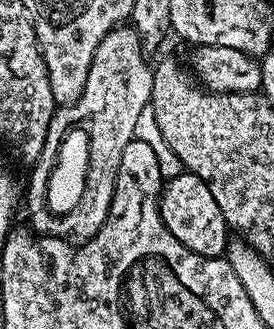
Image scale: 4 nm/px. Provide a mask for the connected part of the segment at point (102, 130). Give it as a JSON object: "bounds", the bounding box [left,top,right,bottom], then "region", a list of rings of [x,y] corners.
{"bounds":[25,27,153,241],"region":[[[116,27],[109,35],[105,35],[105,39],[101,39],[87,72],[87,82],[81,96],[73,104],[60,106],[56,110],[47,133],[47,143],[57,147],[69,137],[71,129],[77,128],[86,132],[85,187],[81,199],[71,211],[62,216],[46,215],[49,171],[46,166],[41,166],[41,163],[34,164],[27,183],[25,201],[28,213],[35,217],[29,225],[36,234],[62,237],[75,235],[76,240],[84,241],[94,237],[104,225],[112,205],[121,155],[128,143],[134,140],[141,111],[148,109],[151,103],[153,69],[150,64],[147,66],[147,61],[149,59],[143,52],[143,45],[130,27]]]}

